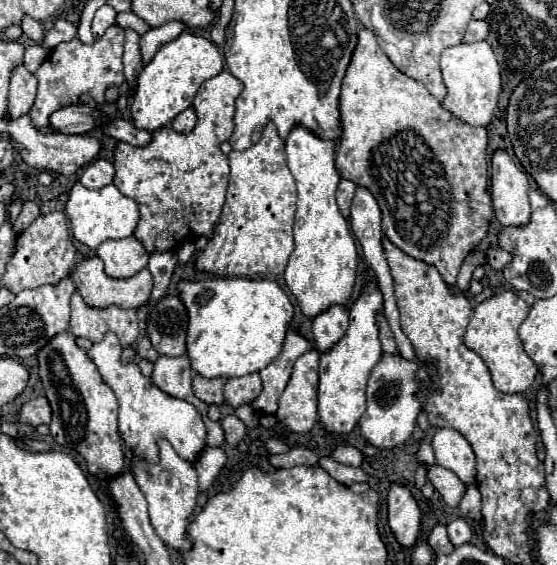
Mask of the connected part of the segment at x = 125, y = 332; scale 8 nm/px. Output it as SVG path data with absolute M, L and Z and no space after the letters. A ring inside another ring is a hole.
M79 290L71 296L71 330L75 336L85 336L91 342L99 342L105 332L115 332L121 340L121 346L127 348L139 336L137 328L137 310L135 308L91 308L83 302Z

